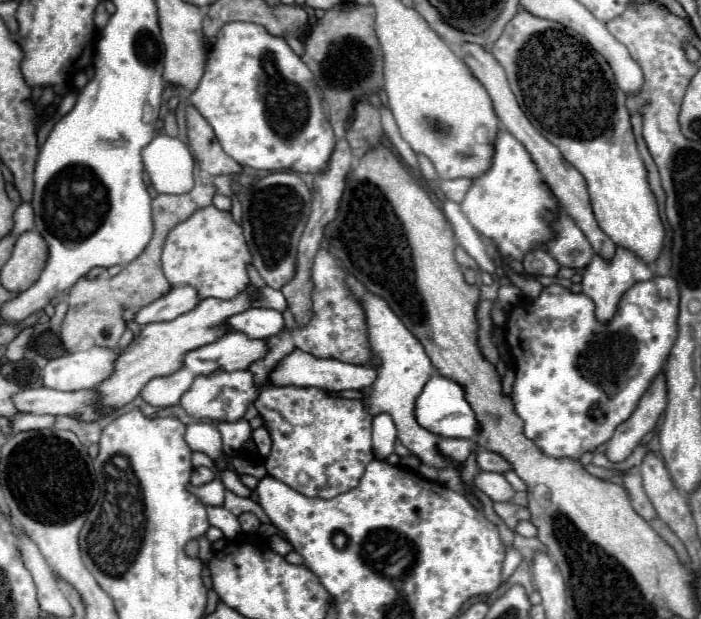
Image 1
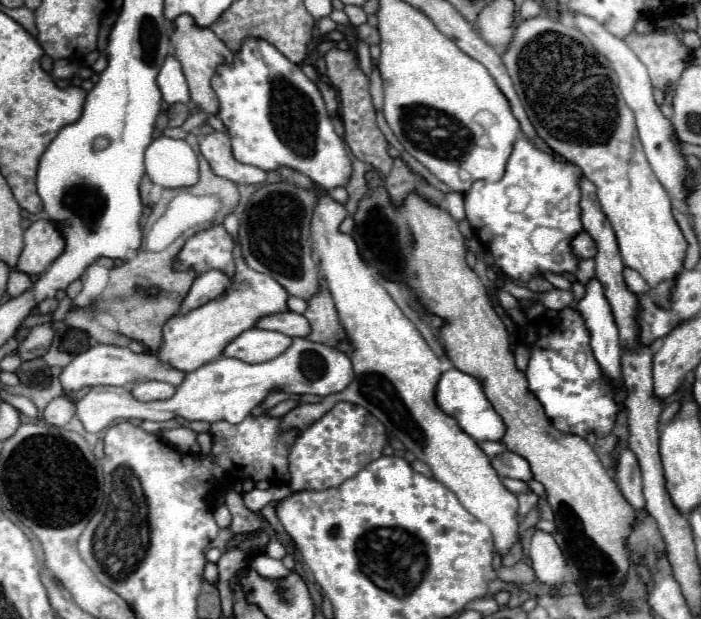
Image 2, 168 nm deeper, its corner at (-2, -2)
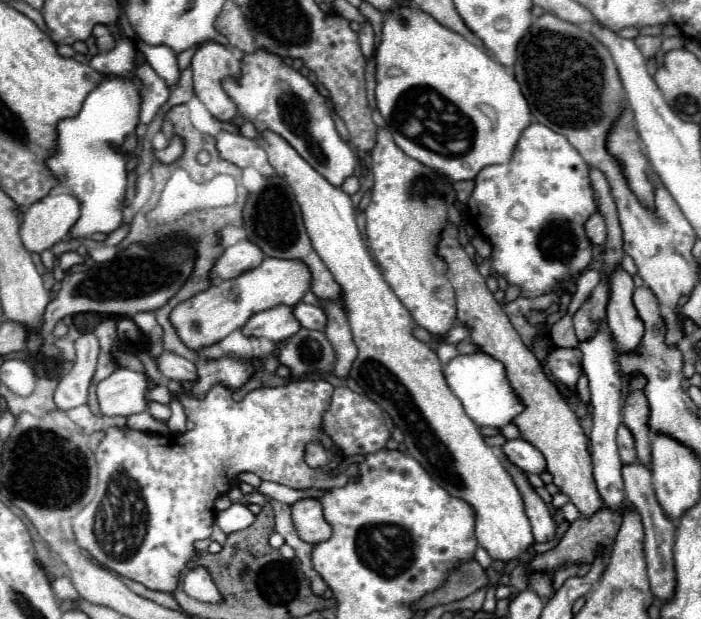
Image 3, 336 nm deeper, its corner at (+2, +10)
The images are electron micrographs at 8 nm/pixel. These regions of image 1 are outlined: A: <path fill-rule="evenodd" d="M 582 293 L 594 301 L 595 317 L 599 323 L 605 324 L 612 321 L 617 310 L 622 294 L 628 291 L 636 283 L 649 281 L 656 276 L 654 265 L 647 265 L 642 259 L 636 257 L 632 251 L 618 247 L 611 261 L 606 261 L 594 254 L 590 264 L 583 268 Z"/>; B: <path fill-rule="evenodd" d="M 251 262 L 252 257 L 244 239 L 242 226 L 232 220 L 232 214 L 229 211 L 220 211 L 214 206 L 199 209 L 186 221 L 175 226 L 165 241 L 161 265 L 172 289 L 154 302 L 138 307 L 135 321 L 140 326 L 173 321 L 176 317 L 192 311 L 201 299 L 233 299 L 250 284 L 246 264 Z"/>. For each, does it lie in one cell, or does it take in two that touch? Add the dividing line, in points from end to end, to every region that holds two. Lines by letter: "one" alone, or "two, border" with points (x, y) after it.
A: one
B: two, border (172, 287), (190, 284), (197, 290), (201, 298)

